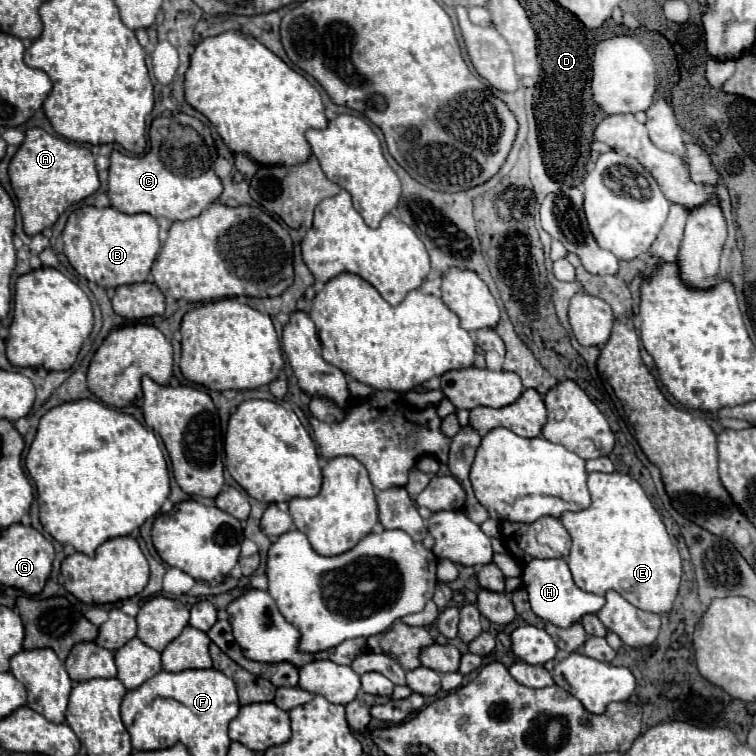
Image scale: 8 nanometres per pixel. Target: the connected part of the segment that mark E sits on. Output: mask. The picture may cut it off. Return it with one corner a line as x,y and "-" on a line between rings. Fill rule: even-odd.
613,472
589,474
591,506
579,512
565,512
561,524
571,536
571,556
567,558
575,584
599,596
615,590
629,604
667,614
673,608
681,582
681,556
667,536
659,512
631,476

